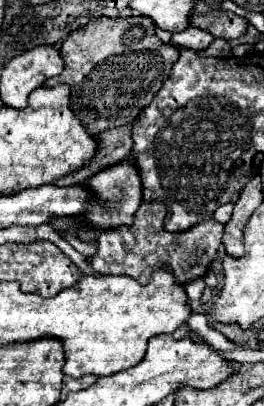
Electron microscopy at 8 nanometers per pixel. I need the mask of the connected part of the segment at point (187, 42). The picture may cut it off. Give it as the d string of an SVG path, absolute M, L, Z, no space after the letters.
M188 26L186 30L176 32L172 36L174 46L184 46L184 48L192 48L192 50L204 50L213 40L212 34L196 28L196 26Z

